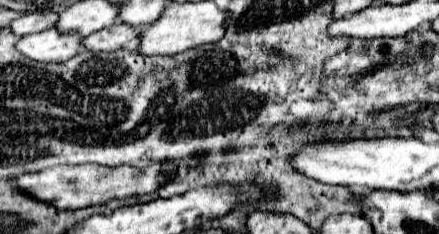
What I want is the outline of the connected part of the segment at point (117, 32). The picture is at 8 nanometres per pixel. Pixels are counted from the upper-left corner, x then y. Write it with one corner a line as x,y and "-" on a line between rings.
115,21
111,27
107,27
105,31
97,31
89,37
83,39
83,47
91,49
91,51
117,51
123,49
127,45
131,45
133,41
137,41
137,27
129,27
127,23

